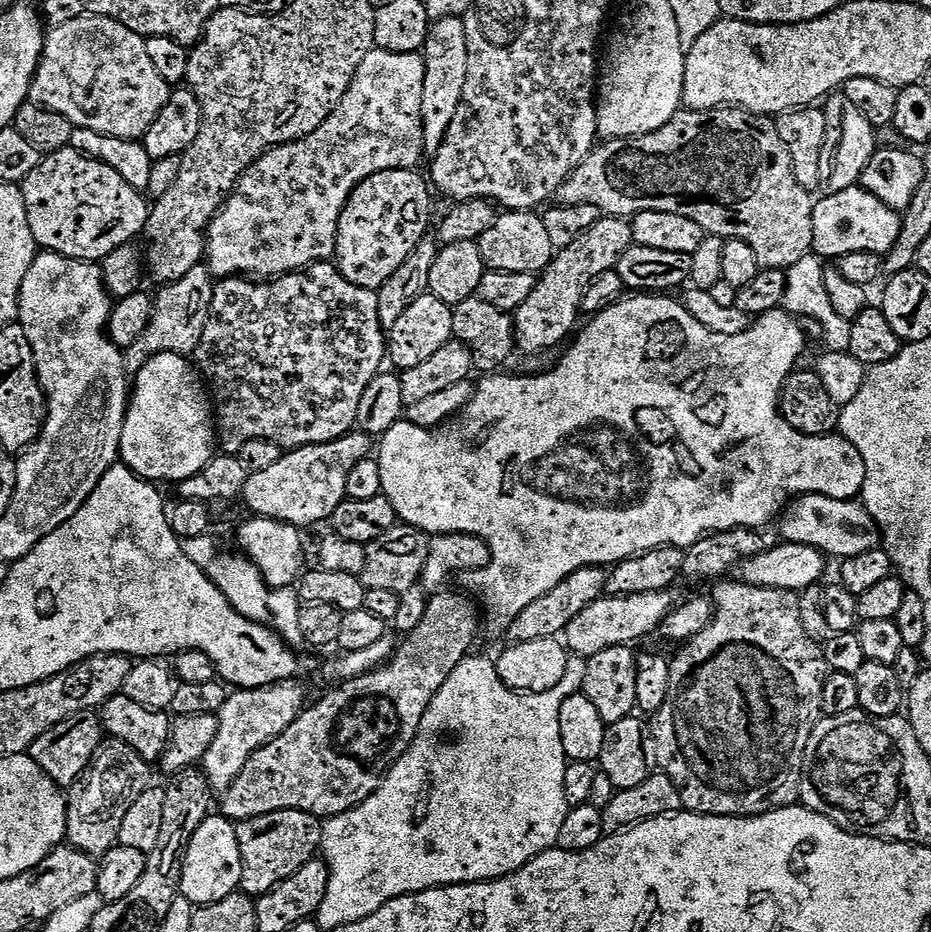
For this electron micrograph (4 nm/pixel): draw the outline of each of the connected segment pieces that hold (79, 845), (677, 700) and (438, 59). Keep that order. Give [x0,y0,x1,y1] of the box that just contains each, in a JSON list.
[[64,738,149,858],[650,579,825,816],[419,16,468,154]]

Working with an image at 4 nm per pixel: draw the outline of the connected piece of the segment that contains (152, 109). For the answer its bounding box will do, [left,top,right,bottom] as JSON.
[30,16,170,141]

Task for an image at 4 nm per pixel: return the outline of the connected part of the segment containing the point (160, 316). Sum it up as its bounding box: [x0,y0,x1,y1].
[126,262,214,373]

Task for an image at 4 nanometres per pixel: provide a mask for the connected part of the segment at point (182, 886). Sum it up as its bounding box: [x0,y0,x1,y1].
[178,814,242,906]

